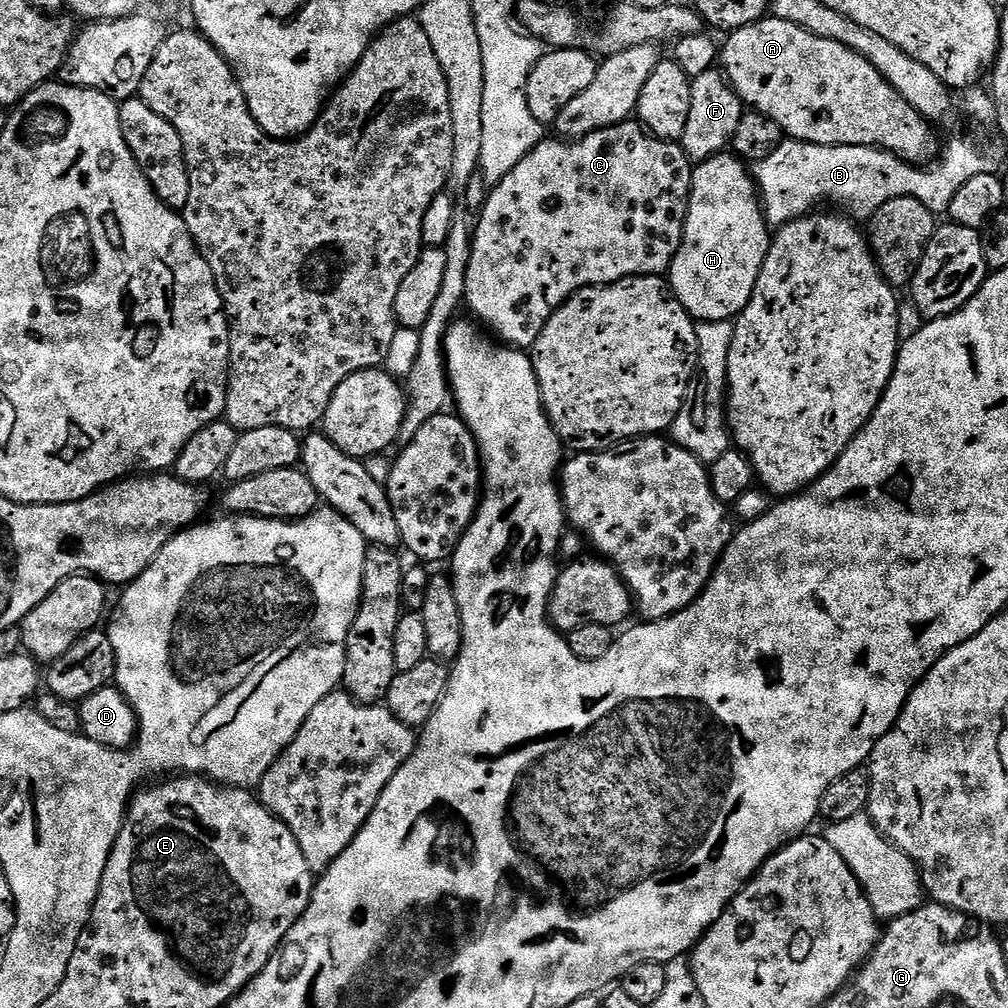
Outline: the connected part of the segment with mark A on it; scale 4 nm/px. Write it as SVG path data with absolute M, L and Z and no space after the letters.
M774 15L735 29L729 36L732 37L728 41L723 41L719 59L728 83L751 111L774 118L774 122L782 126L785 137L803 140L805 144L885 148L887 152L917 166L937 155L938 144L936 148L933 125L918 114L918 110L914 110L914 106L910 106L910 102L906 102L894 86L885 82L882 74L878 74L878 70L874 70L862 54L842 46L842 42L818 38L818 34L810 34L802 30L802 26L794 26L794 22L779 20Z

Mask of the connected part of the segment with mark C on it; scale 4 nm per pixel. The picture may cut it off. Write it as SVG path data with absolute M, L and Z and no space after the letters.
M625 122L609 128L599 128L597 132L583 136L581 140L543 139L500 182L494 185L487 193L483 208L479 209L480 221L475 221L472 234L470 270L466 270L466 294L464 295L466 308L473 312L471 315L493 337L499 338L505 345L513 348L528 350L538 338L538 334L542 334L546 322L550 322L554 313L575 292L581 292L583 288L596 288L600 284L629 280L632 276L664 276L668 267L674 262L674 254L678 254L684 237L688 199L692 193L693 167L693 161L688 159L688 155L684 153L679 143L659 140L639 122Z

